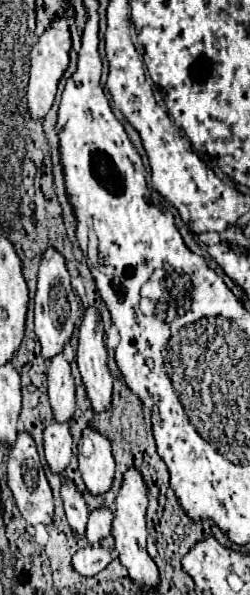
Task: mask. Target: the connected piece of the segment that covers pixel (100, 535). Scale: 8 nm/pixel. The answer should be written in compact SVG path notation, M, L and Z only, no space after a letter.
M101 507L101 509L93 511L89 515L89 523L87 523L87 543L99 545L105 537L109 537L111 535L111 521L113 521L113 515L109 509Z

